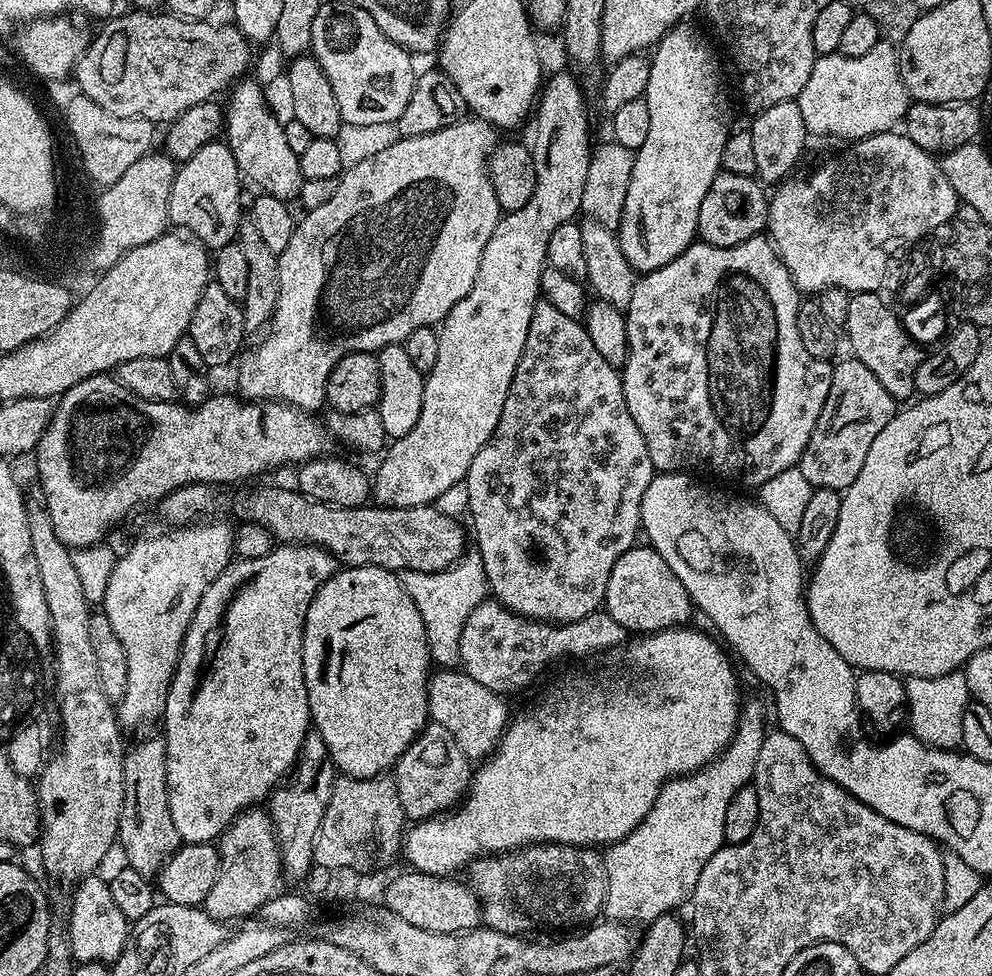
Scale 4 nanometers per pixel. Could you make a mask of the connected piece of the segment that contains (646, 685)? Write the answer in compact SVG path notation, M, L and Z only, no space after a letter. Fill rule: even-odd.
M692 626L650 632L639 638L629 639L623 645L622 651L609 651L597 668L588 668L585 672L572 672L569 676L562 677L533 708L526 709L521 716L511 717L508 729L500 739L495 752L475 769L472 785L469 786L468 794L459 807L444 813L443 816L431 816L428 820L413 823L407 829L402 845L403 859L408 859L412 863L409 865L415 871L423 872L425 876L448 878L456 874L459 868L467 869L473 860L478 860L481 856L515 852L516 849L530 844L607 846L626 838L644 821L664 784L678 776L687 776L689 772L704 768L723 752L736 733L736 724L742 711L740 684L736 681L735 670L732 669L733 657L726 651L725 645L719 639L716 640L711 640L704 632L695 632Z

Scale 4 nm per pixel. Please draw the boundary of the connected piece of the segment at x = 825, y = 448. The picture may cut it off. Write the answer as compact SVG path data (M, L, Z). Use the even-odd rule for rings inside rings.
M847 359L835 361L826 406L822 406L814 434L810 434L810 442L806 442L806 450L802 450L800 455L798 467L813 489L829 488L843 493L844 489L849 488L862 471L874 438L882 434L886 422L890 422L898 411L898 402L886 394L886 389L878 378L874 378L873 372L867 366L862 366L860 360Z

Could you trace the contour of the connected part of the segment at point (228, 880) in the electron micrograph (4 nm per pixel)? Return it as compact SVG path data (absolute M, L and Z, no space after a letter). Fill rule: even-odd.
M253 806L247 812L241 812L233 820L231 826L218 837L218 849L220 853L219 876L213 884L213 888L206 894L202 907L210 914L210 918L221 922L228 920L240 920L243 916L252 916L263 909L266 902L277 895L276 888L282 881L282 869L280 867L280 843L276 841L276 833L272 827L272 817L263 807Z

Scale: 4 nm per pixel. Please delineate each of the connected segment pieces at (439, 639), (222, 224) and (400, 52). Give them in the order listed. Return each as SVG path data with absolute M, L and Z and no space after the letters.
M465 551L452 567L444 568L441 572L406 572L402 579L406 594L414 598L414 606L418 606L418 614L422 614L422 626L426 626L426 638L433 665L459 665L460 639L462 628L466 626L466 618L470 618L472 611L486 599L489 591L479 552Z
M213 142L202 146L192 158L176 169L174 186L170 186L169 221L203 244L205 249L215 250L223 244L233 243L242 219L240 180L240 167L234 162L234 154L227 143Z
M350 2L344 4L321 3L318 14L314 14L314 30L312 31L311 55L316 57L318 66L330 78L330 87L334 90L334 99L338 101L338 110L342 114L345 123L353 123L354 126L395 125L396 119L406 110L406 102L410 102L410 94L416 85L418 68L412 65L413 57L407 48L398 46L358 6Z

